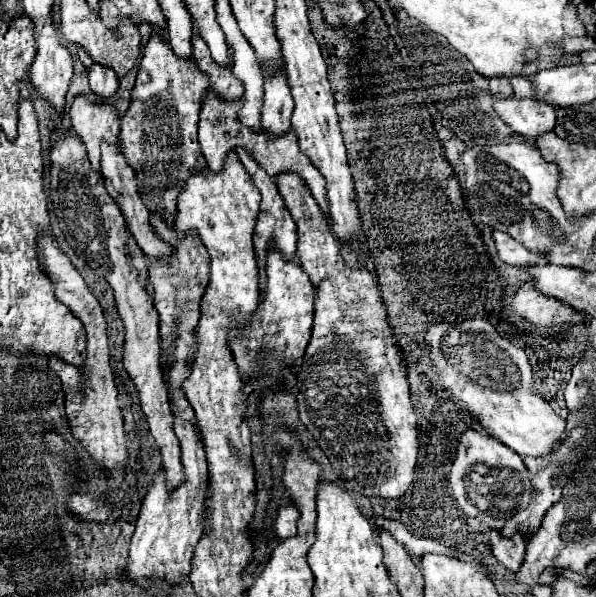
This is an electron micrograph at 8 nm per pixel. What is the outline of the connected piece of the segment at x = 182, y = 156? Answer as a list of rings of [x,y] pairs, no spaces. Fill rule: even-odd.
[[[155,26],[152,29],[151,39],[139,65],[135,87],[131,89],[131,105],[121,117],[121,151],[137,173],[137,191],[141,193],[149,213],[165,217],[171,225],[177,213],[179,191],[185,187],[191,169],[201,171],[205,167],[205,159],[201,157],[197,141],[197,123],[209,81],[213,93],[227,101],[235,101],[243,95],[243,91],[241,81],[233,77],[231,67],[219,69],[219,65],[209,57],[209,49],[205,49],[205,43],[197,35],[193,35],[195,63],[191,59],[185,61],[183,57],[177,57],[173,49],[161,41],[164,30]],[[203,73],[209,75],[209,79]]]

